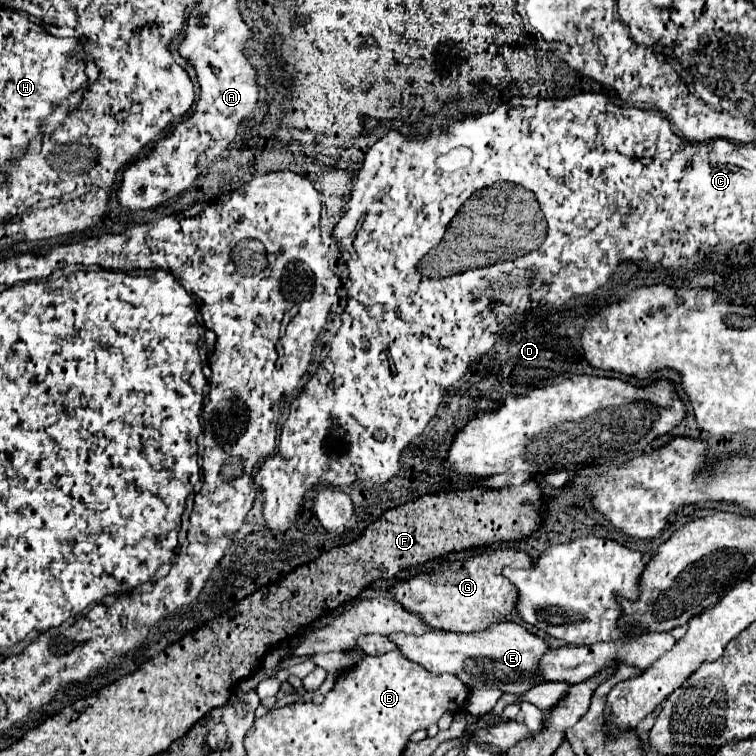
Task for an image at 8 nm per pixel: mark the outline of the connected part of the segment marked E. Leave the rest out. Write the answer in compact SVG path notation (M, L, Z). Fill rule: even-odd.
M499 622L487 630L471 634L431 630L423 636L399 632L389 634L389 638L409 660L419 662L433 674L455 674L469 690L499 690L517 696L537 684L535 666L539 666L539 654L551 648L545 638L539 638L515 622Z

